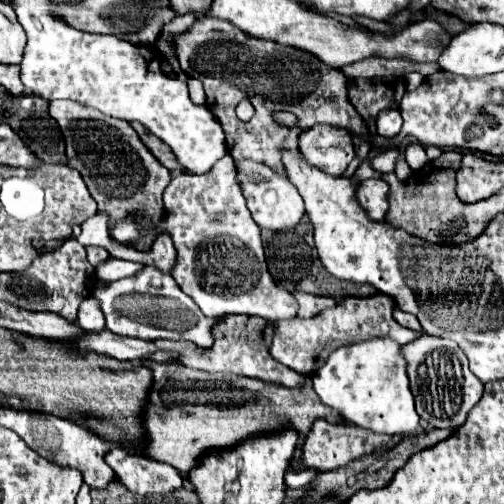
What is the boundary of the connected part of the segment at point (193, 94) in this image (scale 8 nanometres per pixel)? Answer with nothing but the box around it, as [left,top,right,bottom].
[188,78,206,104]

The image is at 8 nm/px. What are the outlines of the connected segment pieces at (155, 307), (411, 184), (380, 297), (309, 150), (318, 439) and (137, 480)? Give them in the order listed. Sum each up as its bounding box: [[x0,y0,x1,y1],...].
[[92,266,222,350],[386,150,498,242],[270,294,420,376],[298,124,354,176],[304,420,392,472],[104,446,182,494]]

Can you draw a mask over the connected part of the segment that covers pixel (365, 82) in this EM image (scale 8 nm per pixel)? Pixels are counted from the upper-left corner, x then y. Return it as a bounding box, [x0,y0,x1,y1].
[348,76,406,126]

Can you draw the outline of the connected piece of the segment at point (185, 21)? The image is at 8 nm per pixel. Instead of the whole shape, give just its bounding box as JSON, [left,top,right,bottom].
[164,16,196,32]

